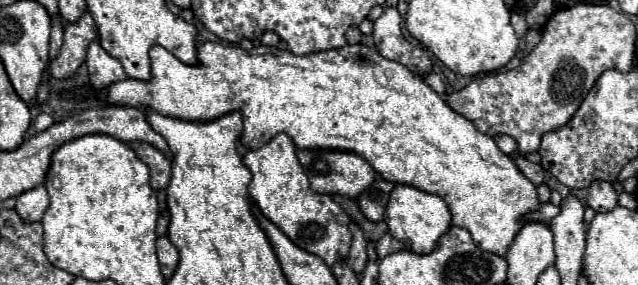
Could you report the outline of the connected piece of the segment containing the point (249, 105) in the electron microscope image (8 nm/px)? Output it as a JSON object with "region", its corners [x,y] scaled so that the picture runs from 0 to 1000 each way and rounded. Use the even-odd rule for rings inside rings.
{"region":[[[318,151],[315,165],[309,165],[309,221],[306,228],[293,228],[287,214],[281,214],[271,186],[265,186],[262,172],[255,172],[252,158],[240,158],[237,179],[234,179],[234,207],[237,207],[237,277],[234,284],[218,284],[218,277],[193,277],[193,284],[183,284],[177,298],[171,298],[168,312],[161,312],[158,326],[168,333],[168,361],[171,368],[202,368],[202,375],[221,375],[221,382],[240,382],[259,411],[274,411],[274,418],[287,418],[287,425],[334,425],[334,418],[343,418],[356,396],[365,396],[365,389],[375,389],[378,411],[381,411],[381,467],[378,467],[378,502],[387,516],[387,523],[406,523],[409,509],[415,509],[418,495],[425,495],[425,481],[431,481],[434,467],[450,467],[462,516],[466,523],[513,523],[513,530],[544,530],[544,537],[556,537],[563,551],[569,551],[600,628],[607,635],[616,635],[616,642],[629,642],[629,649],[644,649],[644,656],[654,656],[666,677],[679,677],[679,684],[688,684],[707,754],[710,754],[710,789],[716,796],[726,796],[726,804],[735,804],[745,860],[757,881],[770,881],[770,888],[779,888],[779,895],[792,895],[798,860],[804,853],[810,811],[817,804],[817,754],[829,747],[829,740],[839,740],[845,733],[845,698],[842,698],[842,670],[839,670],[839,649],[810,593],[810,579],[804,572],[804,558],[798,544],[792,544],[779,509],[776,495],[766,481],[766,474],[757,474],[748,460],[748,446],[729,418],[726,404],[713,396],[701,354],[694,354],[660,270],[650,270],[641,242],[635,242],[635,228],[622,221],[622,214],[610,214],[603,200],[597,200],[591,186],[591,172],[578,172],[572,158],[541,158],[534,172],[519,172],[519,179],[500,179],[500,186],[484,186],[484,193],[459,193],[456,179],[440,179],[434,165],[415,165],[415,158],[406,158],[393,179],[384,179],[378,172],[375,158],[362,158],[362,151]]]}

